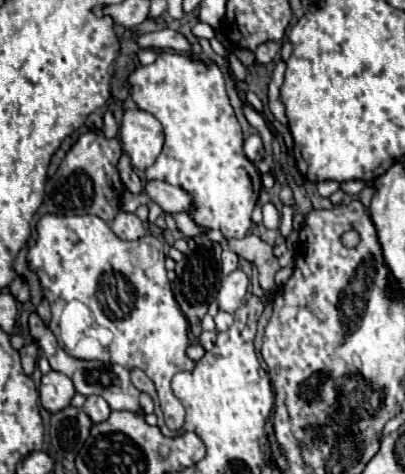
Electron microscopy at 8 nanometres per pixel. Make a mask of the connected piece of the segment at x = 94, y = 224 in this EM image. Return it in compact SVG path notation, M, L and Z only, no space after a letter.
M43 214L37 222L37 234L39 238L35 246L29 248L27 260L29 266L37 272L43 296L51 306L49 330L61 338L59 320L65 304L67 308L63 312L63 326L69 330L73 326L77 328L85 324L85 310L79 308L83 306L81 302L85 302L91 308L95 322L113 334L109 346L99 346L99 360L121 364L127 370L141 368L157 386L165 424L171 430L181 430L185 410L171 390L171 378L177 372L193 370L195 362L185 356L189 346L189 324L181 314L181 308L177 306L171 284L167 280L163 242L151 234L133 242L121 240L115 236L107 222L93 214Z

